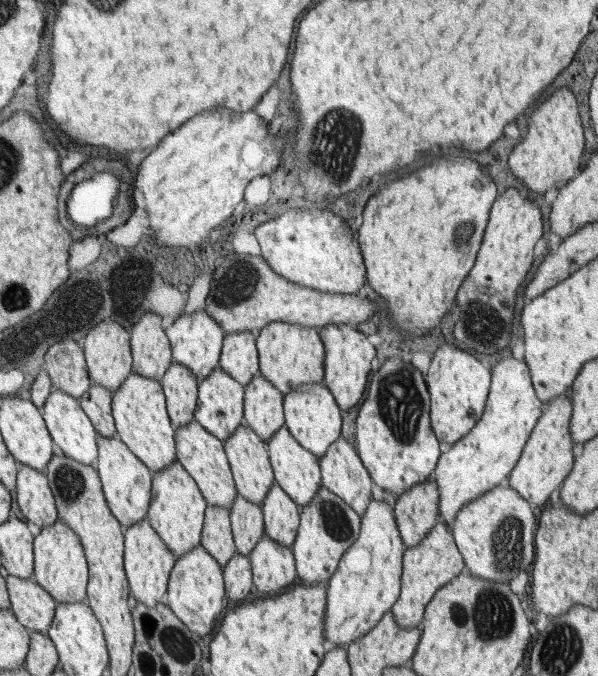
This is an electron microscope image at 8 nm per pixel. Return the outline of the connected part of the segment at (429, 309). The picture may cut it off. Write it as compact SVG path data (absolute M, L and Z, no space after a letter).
M434 156L430 164L424 164L422 168L416 170L416 174L406 174L398 180L388 182L386 186L382 186L366 204L364 212L362 212L363 223L358 229L356 236L360 239L360 250L363 253L363 261L367 265L368 284L374 291L384 298L384 302L388 309L390 309L390 317L394 321L393 325L398 325L400 329L406 330L410 333L417 330L428 330L432 326L436 326L440 322L440 318L448 312L448 308L454 302L456 292L459 292L460 286L467 280L470 273L470 268L474 268L474 260L478 260L480 246L483 246L482 234L487 232L487 222L490 220L490 208L495 204L495 200L500 195L498 194L498 187L493 179L492 170L488 167L483 167L478 162L470 160L464 156Z

